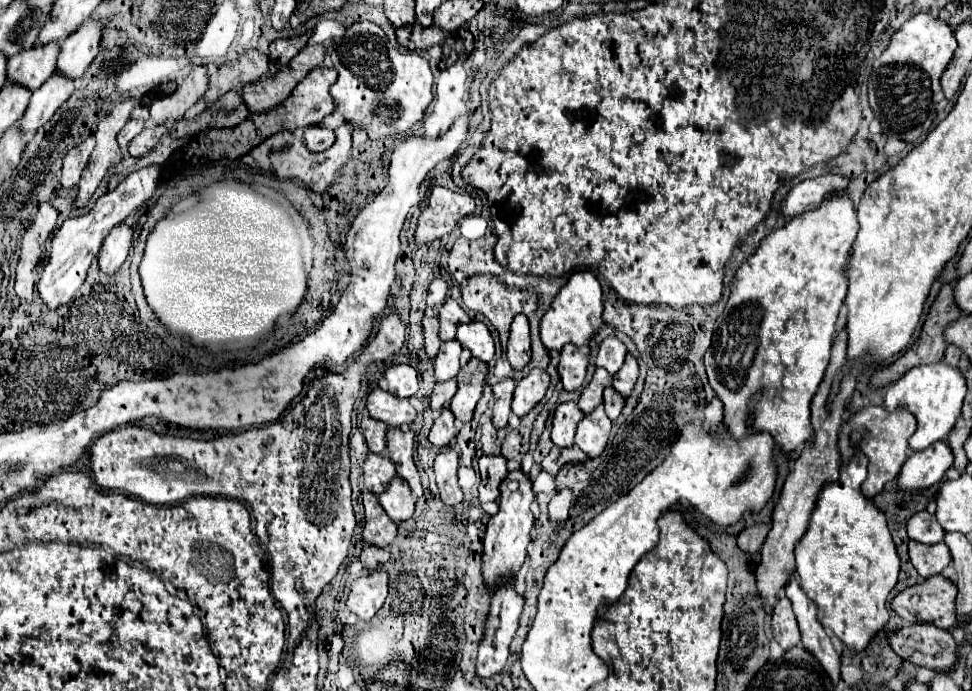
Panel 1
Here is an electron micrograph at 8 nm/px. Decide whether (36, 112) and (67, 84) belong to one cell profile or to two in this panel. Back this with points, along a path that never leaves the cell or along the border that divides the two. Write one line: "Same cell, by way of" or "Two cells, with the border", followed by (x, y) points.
Same cell, by way of (49, 97)

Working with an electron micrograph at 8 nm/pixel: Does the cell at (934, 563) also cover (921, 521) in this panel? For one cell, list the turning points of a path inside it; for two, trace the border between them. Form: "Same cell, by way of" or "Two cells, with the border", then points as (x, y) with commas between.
Two cells, with the border (909, 539), (917, 540), (918, 542), (922, 542), (922, 544), (929, 545), (939, 544), (940, 542), (944, 541)

